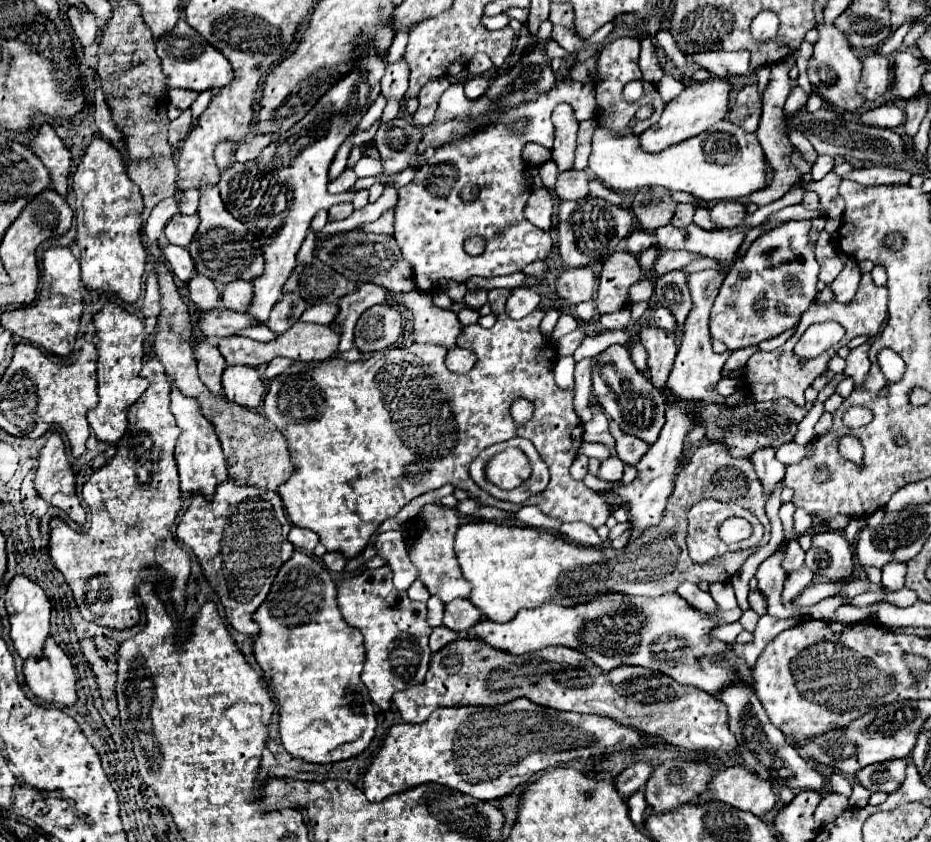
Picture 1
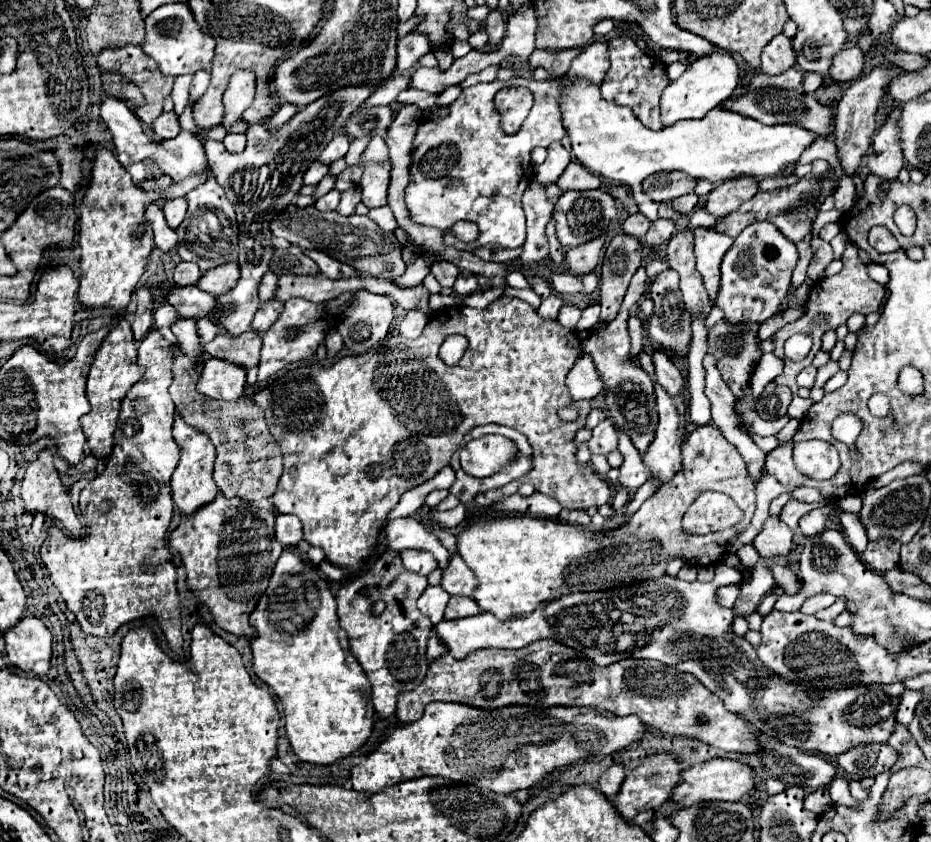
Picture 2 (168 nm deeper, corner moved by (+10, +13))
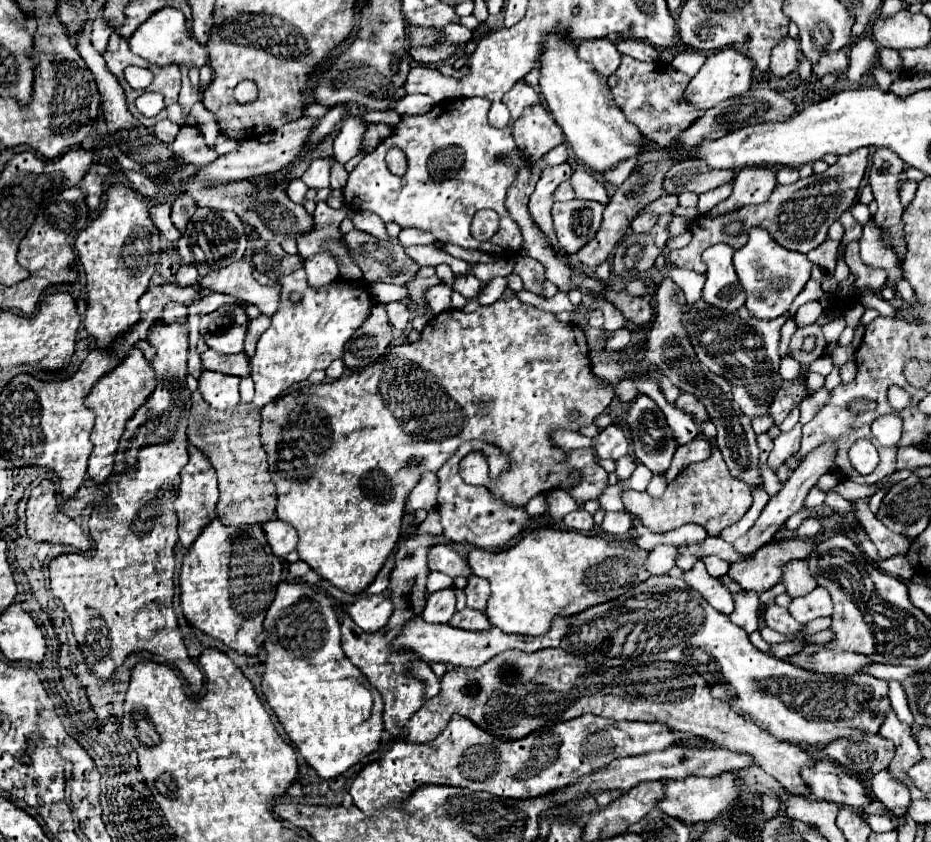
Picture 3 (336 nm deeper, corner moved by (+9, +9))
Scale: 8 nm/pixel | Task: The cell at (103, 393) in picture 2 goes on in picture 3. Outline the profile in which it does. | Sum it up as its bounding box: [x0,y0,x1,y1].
[84,348,156,484]

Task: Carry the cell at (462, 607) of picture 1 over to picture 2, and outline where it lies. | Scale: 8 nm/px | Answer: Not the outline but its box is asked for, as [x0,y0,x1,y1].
[445,596,481,618]

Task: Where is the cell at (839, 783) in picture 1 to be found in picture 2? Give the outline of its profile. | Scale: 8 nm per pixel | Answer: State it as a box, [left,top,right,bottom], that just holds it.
[829,778,857,806]

